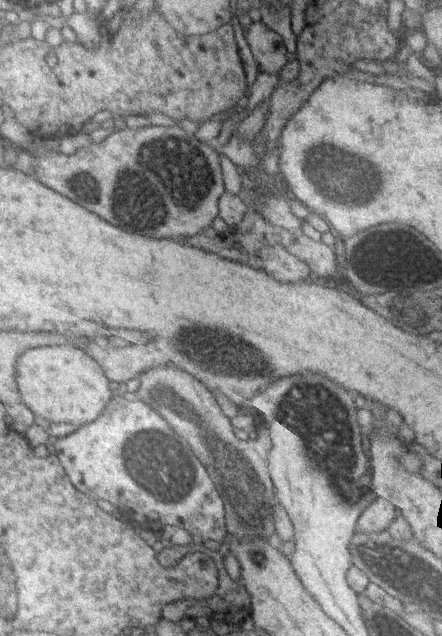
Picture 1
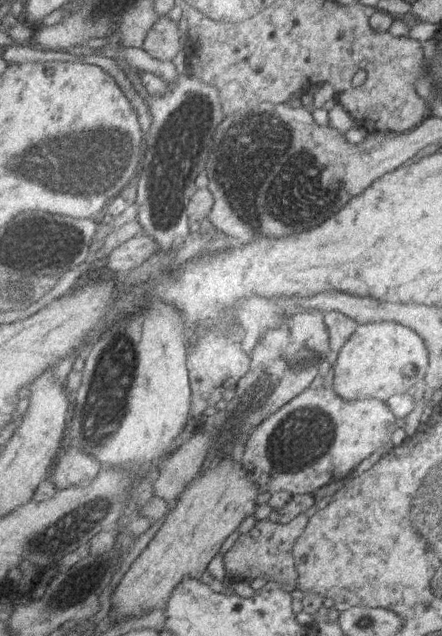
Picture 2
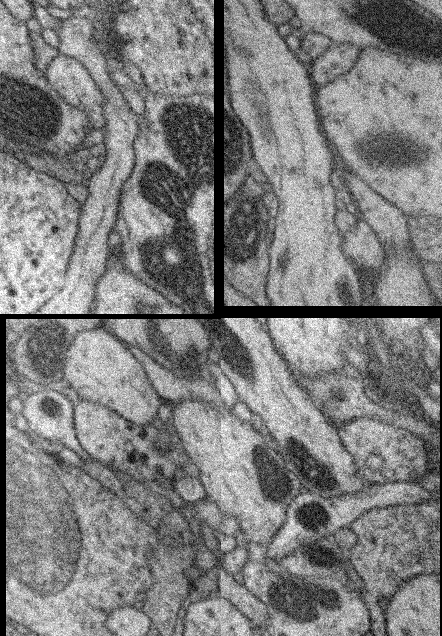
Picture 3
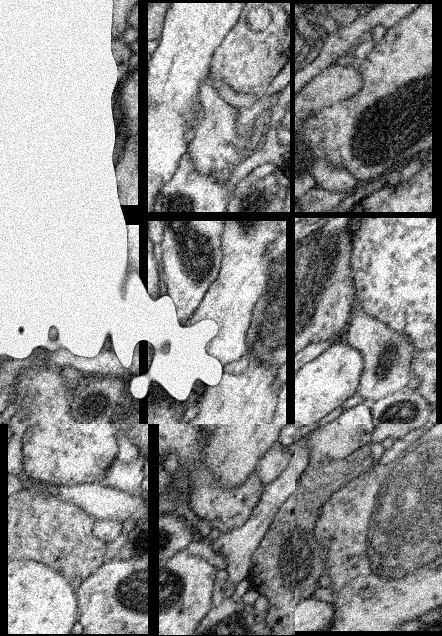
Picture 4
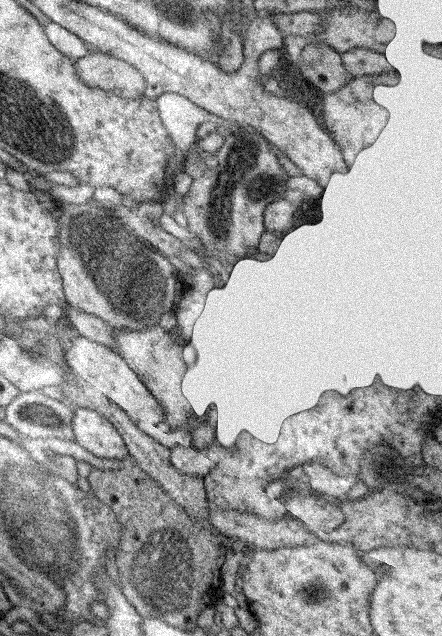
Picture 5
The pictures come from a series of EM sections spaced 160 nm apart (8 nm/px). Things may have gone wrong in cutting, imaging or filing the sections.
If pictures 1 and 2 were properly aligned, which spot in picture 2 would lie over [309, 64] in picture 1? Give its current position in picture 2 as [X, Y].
[123, 48]

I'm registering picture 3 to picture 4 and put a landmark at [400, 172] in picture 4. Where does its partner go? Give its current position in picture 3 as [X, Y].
[24, 164]

